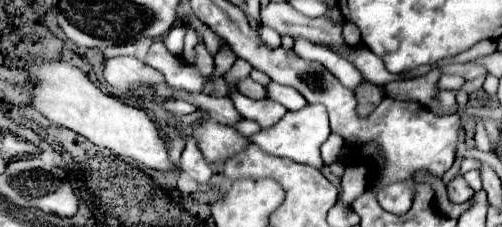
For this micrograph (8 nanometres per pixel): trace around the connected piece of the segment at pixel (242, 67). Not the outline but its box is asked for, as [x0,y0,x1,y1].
[225,58,252,95]

